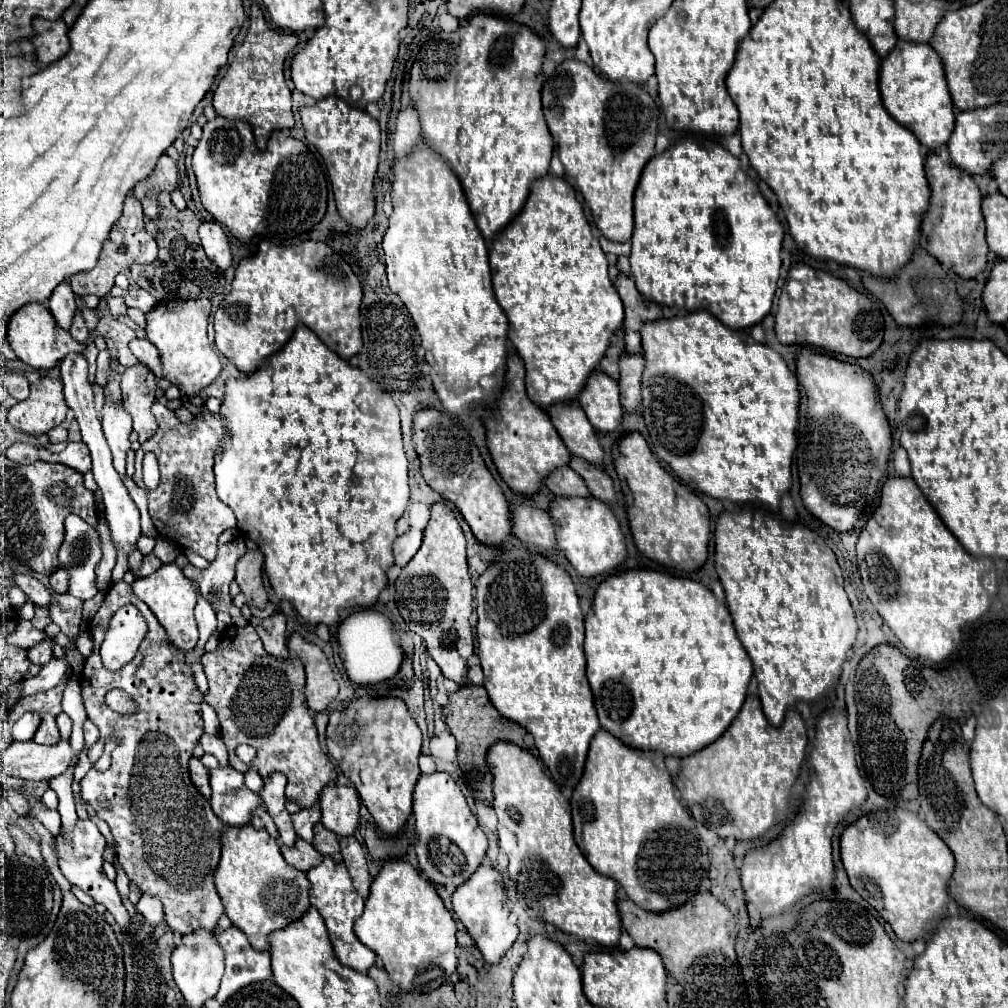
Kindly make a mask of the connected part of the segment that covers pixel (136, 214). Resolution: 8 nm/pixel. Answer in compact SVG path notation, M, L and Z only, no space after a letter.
M129 194L125 198L125 206L123 206L123 216L115 222L115 226L111 228L109 232L109 238L105 240L103 244L103 250L101 250L101 256L97 260L97 266L89 272L79 272L79 274L73 274L69 278L69 284L73 288L73 292L77 296L87 296L87 294L95 294L99 298L107 296L109 290L113 288L113 282L115 282L115 276L123 270L123 268L129 268L131 264L139 262L139 264L151 264L153 260L157 258L157 242L151 234L147 234L145 230L145 222L143 222L143 210L141 210L141 202Z

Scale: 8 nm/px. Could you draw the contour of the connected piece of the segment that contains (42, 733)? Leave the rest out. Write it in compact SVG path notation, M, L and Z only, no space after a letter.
M43 714L41 726L35 732L35 738L33 740L37 744L47 744L47 746L53 746L53 744L59 742L59 730L57 730L57 724L55 724L55 716Z

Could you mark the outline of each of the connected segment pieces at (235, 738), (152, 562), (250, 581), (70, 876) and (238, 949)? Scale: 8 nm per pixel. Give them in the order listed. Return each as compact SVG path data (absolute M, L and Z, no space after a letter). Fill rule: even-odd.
M251 624L243 628L229 626L219 638L227 640L221 640L215 652L203 654L203 668L209 682L205 702L219 716L219 736L227 746L229 764L239 772L255 768L261 776L283 772L287 776L287 798L301 808L309 808L319 800L323 786L337 778L337 772L319 746L317 728L305 704L305 670L301 660L281 660L267 654ZM239 744L249 744L257 750L251 766L237 758L235 748Z
M147 554L147 556L143 558L143 564L141 564L141 568L137 570L137 574L139 574L139 576L151 576L153 572L159 570L159 566L161 566L161 560L159 560L155 554Z
M247 550L237 562L237 584L247 598L249 606L265 608L267 606L267 592L263 588L263 552L261 550Z
M77 820L73 830L67 834L57 834L55 836L55 852L57 852L57 860L59 860L59 868L65 874L65 878L81 888L83 892L87 892L95 902L105 904L105 908L115 916L117 924L121 926L121 930L127 930L127 922L129 922L129 914L125 910L125 906L121 904L119 892L115 882L111 882L105 874L103 874L103 850L105 850L105 838L99 832L99 828L95 826L95 822L87 820Z
M231 926L219 934L219 942L225 950L225 974L221 980L221 988L217 992L217 1000L223 1004L235 990L251 982L261 982L271 978L271 956L267 950L257 952L251 948L247 936Z

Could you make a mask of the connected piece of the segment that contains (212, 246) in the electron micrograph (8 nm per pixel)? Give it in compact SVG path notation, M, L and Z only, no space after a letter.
M203 222L199 226L199 236L207 258L211 258L211 262L215 262L221 270L227 270L231 266L231 250L223 228L217 222Z

